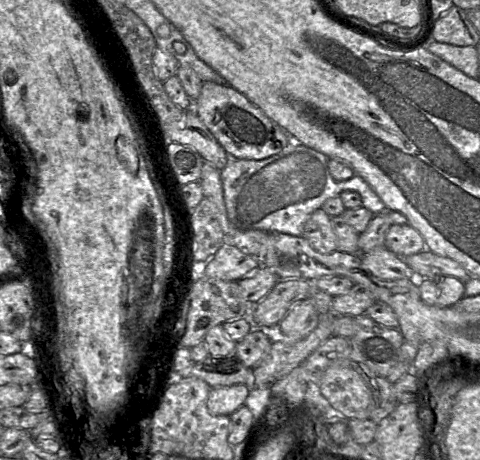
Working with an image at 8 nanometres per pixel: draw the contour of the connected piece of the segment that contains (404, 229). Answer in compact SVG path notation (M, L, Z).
M409 224L391 225L384 246L400 257L415 255L426 249L424 238Z

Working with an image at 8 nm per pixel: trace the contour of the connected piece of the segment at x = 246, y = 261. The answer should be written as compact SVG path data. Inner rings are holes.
M223 244L207 261L204 274L223 281L239 281L259 267L258 260L232 245Z

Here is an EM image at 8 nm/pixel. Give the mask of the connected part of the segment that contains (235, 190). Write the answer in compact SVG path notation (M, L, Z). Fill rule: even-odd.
M294 140L279 154L262 160L237 159L228 155L228 162L220 171L228 220L239 231L262 230L302 236L311 214L321 209L328 199L339 197L344 191L359 193L362 206L375 215L386 211L383 201L359 175L336 181L328 169L329 159Z

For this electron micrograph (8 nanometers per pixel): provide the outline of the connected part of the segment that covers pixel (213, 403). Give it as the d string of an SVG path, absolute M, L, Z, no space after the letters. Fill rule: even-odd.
M244 384L217 386L208 393L207 408L212 415L230 416L241 406L251 402L251 389Z

